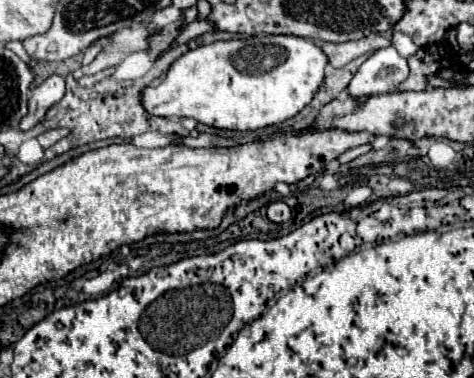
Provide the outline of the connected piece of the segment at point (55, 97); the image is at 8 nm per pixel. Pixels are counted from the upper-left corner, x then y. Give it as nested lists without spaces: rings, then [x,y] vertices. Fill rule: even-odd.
[[[50,76],[44,84],[36,86],[32,90],[32,98],[28,102],[28,114],[22,118],[20,122],[20,130],[26,132],[30,128],[34,128],[36,124],[40,124],[46,118],[46,112],[50,106],[58,104],[66,94],[66,84],[64,78],[60,76]]]

